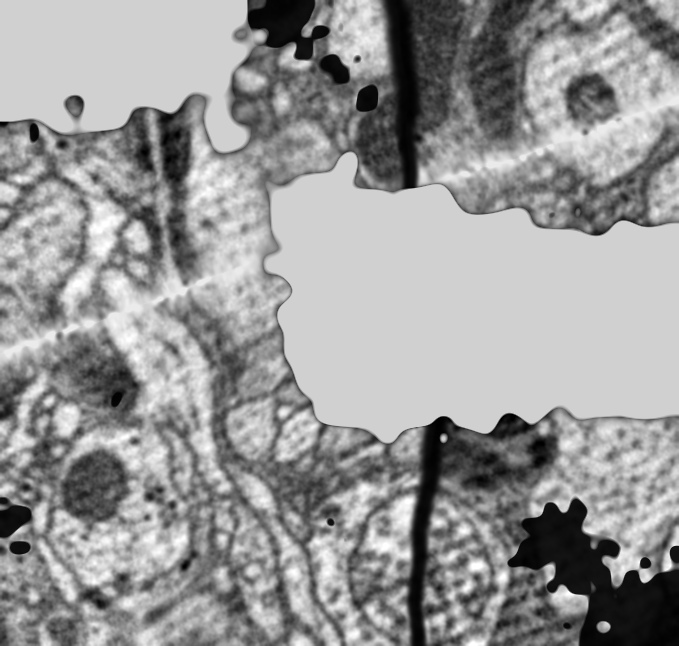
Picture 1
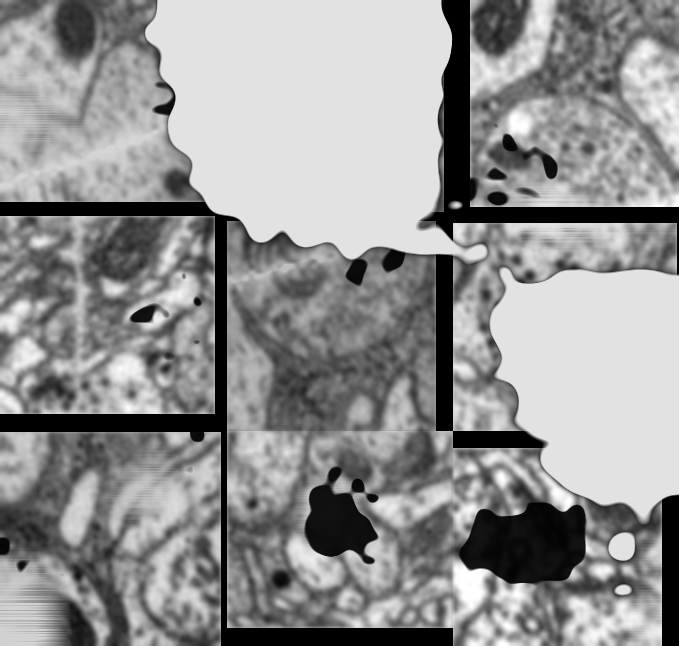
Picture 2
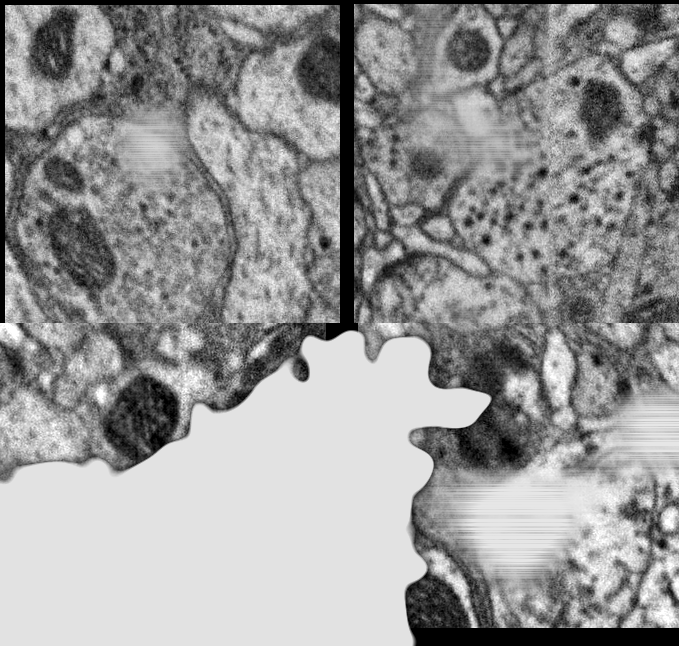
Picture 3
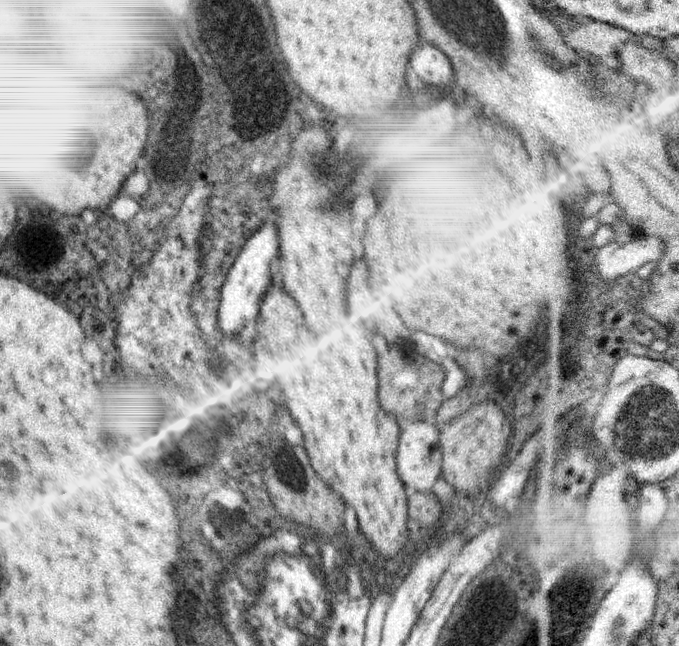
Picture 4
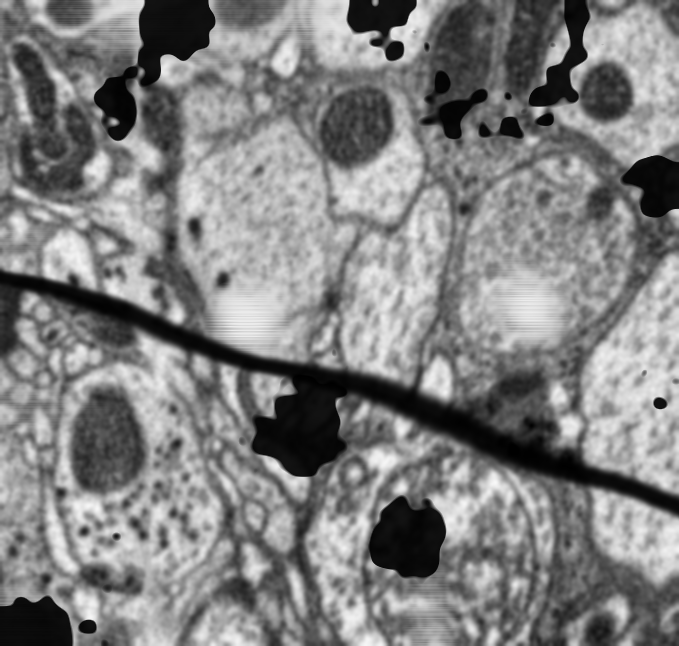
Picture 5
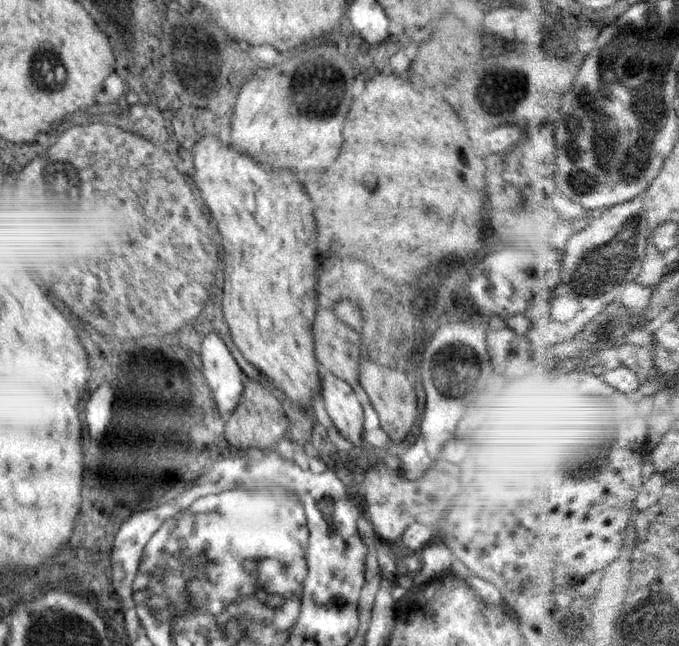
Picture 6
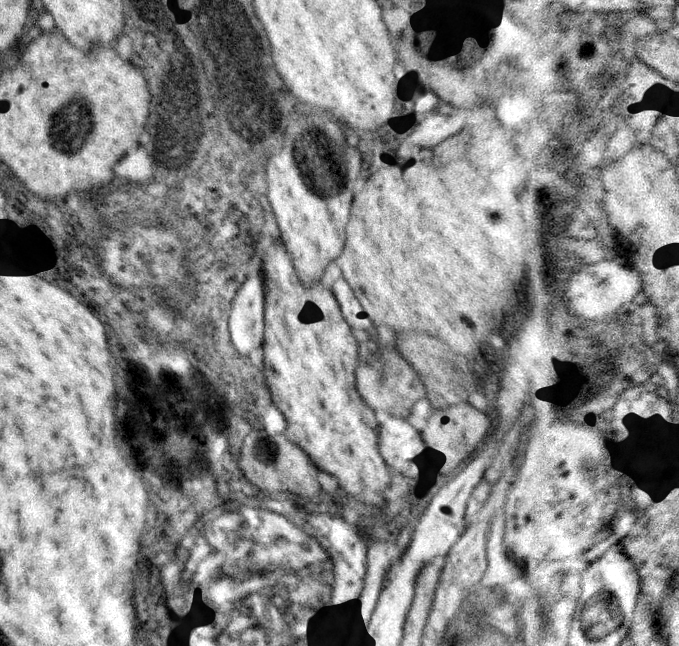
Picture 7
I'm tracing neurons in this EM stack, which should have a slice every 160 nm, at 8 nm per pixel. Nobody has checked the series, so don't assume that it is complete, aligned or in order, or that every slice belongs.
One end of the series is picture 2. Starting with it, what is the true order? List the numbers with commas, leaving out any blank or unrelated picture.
2, 3, 6, 5, 1, 7, 4

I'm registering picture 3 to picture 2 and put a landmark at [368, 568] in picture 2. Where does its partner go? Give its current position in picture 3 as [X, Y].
[375, 53]

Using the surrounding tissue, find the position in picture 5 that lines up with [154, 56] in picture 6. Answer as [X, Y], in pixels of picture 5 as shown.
[512, 58]

